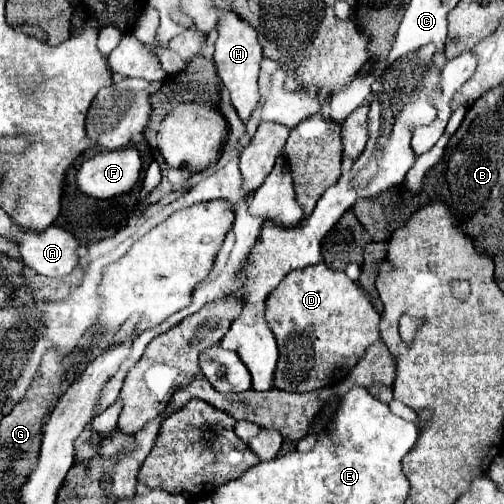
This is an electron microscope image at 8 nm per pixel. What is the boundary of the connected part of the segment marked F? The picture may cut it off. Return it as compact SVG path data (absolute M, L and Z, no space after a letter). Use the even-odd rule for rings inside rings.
M135 148L101 152L83 162L77 174L81 192L93 198L113 198L129 192L141 172L141 158Z

